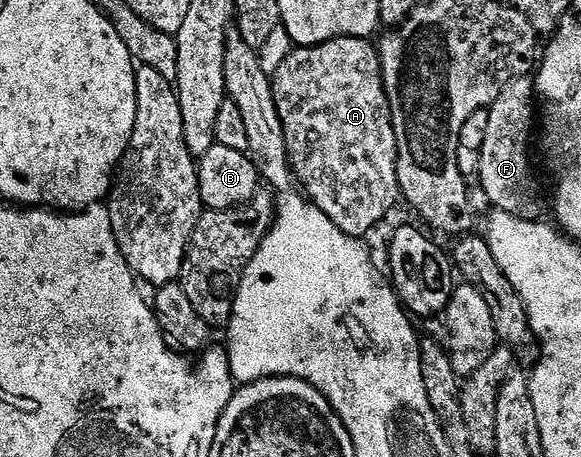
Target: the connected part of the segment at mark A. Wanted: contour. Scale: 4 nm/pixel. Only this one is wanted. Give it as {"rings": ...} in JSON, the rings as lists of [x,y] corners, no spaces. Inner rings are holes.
{"rings":[[[339,36],[336,40],[330,40],[324,44],[314,44],[308,48],[295,46],[291,53],[281,61],[279,68],[273,72],[273,87],[275,89],[275,105],[279,111],[281,122],[285,126],[287,138],[287,153],[297,180],[300,180],[307,189],[306,195],[316,206],[329,217],[335,225],[345,234],[356,238],[366,237],[366,232],[371,232],[391,211],[395,203],[400,203],[401,193],[399,179],[397,178],[397,162],[399,158],[399,143],[397,134],[393,130],[393,118],[391,117],[391,103],[387,97],[387,88],[383,85],[383,66],[379,60],[379,49],[370,39],[361,36]]]}

